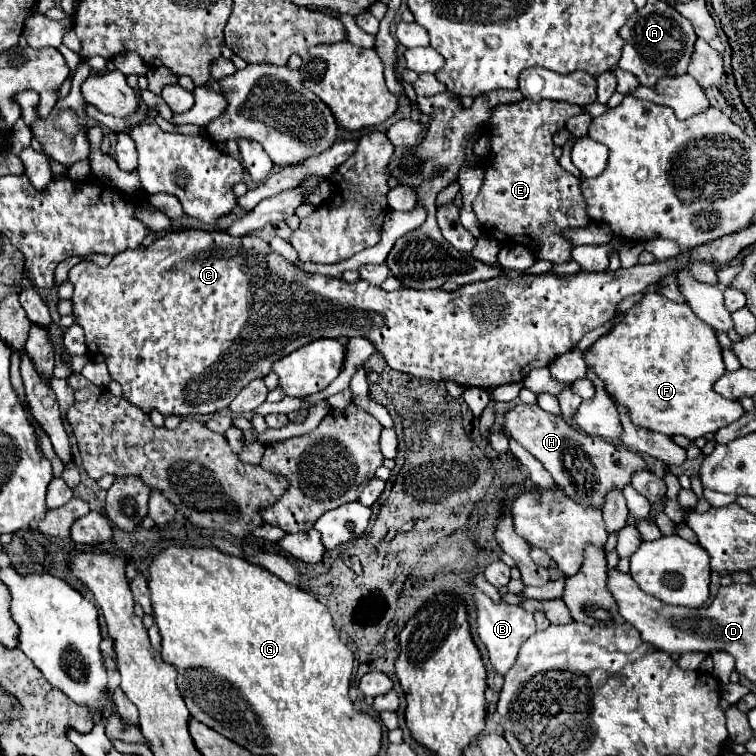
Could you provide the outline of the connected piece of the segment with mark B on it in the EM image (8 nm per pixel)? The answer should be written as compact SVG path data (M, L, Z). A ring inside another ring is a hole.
M471 584L471 588L473 588L473 592L475 592L479 638L481 638L481 642L485 644L487 652L489 652L489 660L491 660L495 672L505 674L505 672L515 664L515 656L517 656L521 644L535 634L533 614L525 612L525 610L519 608L519 606L511 606L511 604L505 604L505 602L493 604L491 598L487 598L479 588L475 588L473 584Z

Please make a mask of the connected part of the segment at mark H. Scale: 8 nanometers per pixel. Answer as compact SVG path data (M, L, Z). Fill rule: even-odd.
M519 404L505 416L503 432L513 436L527 452L531 452L567 498L581 506L603 508L605 496L611 490L623 490L631 484L637 470L647 470L645 460L619 442L607 442L595 436L583 436L577 428L567 424L561 416L541 410L537 404Z

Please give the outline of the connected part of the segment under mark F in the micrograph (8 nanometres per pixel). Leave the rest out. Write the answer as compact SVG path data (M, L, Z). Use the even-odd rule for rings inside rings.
M647 292L641 304L623 314L621 322L607 336L599 338L589 350L585 350L585 360L605 382L607 392L611 392L619 404L629 408L631 420L639 428L661 432L665 436L681 434L695 440L705 434L715 434L715 430L739 420L745 412L739 402L723 400L723 396L713 392L715 378L725 372L715 330L699 320L685 302L671 302L657 292Z

